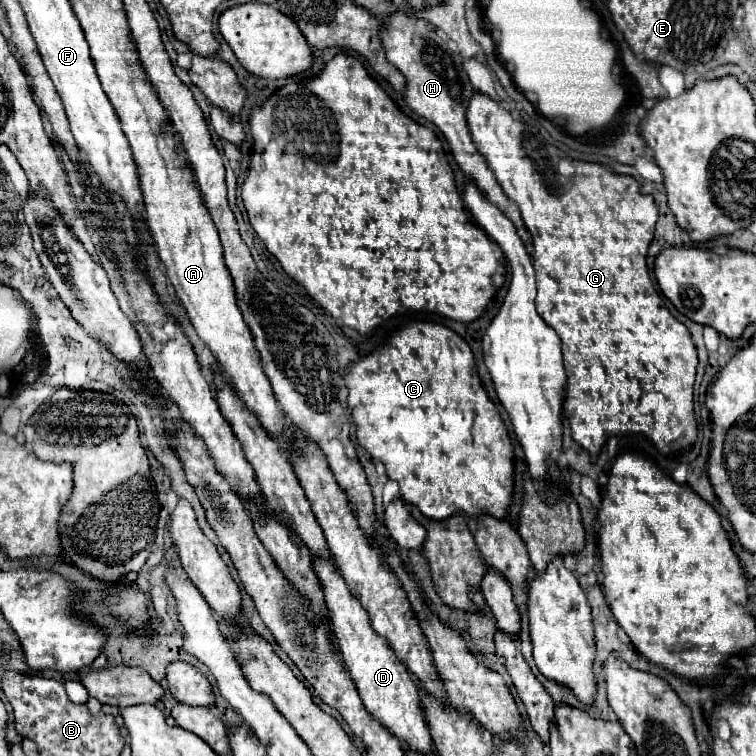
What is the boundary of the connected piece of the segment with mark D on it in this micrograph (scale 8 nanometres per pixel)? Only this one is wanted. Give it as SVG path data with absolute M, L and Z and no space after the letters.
M312 556L312 568L316 570L316 576L322 584L324 600L328 606L328 618L336 636L336 646L342 654L348 672L352 674L352 680L358 686L364 706L394 736L398 736L398 740L402 740L404 748L416 748L422 754L432 754L432 738L428 732L428 724L424 722L424 710L420 708L418 688L412 674L404 668L404 664L400 664L392 648L388 648L388 640L374 632L366 608L350 592L334 558L330 556L326 560L318 560L318 556Z

